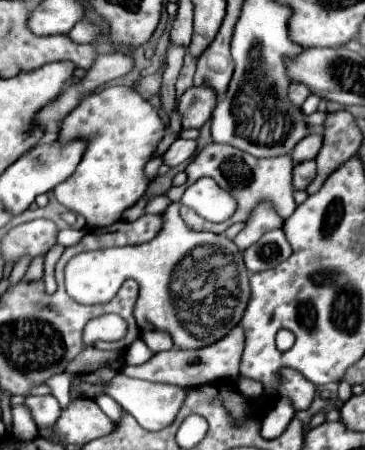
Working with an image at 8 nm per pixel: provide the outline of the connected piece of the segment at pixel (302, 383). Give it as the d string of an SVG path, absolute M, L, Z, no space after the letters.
M287 371L287 375L283 375L283 391L279 391L279 395L287 395L295 407L309 407L315 397L315 387L305 379L299 379L295 371Z

